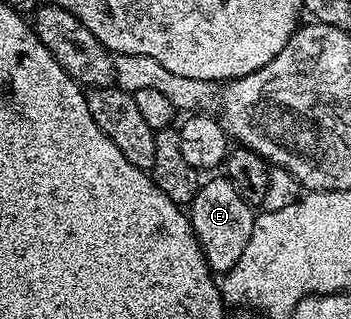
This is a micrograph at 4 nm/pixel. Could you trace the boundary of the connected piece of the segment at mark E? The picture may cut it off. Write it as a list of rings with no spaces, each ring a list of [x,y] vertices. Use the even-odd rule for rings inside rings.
[[[210,176],[199,185],[193,202],[188,207],[188,217],[198,243],[202,245],[202,251],[206,257],[206,263],[210,265],[215,275],[221,276],[230,271],[240,260],[244,247],[248,245],[248,236],[252,236],[255,211],[232,188],[232,184],[225,176]]]

